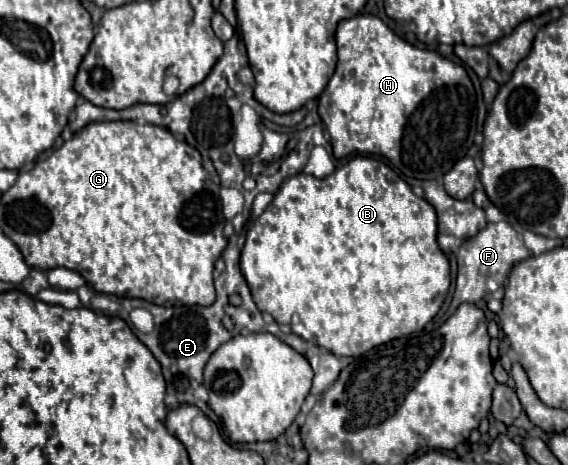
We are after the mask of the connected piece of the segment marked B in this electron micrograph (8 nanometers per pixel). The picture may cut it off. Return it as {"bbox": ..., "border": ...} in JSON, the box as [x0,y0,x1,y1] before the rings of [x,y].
{"bbox":[240,155,450,357],"border":[[[358,155],[324,179],[316,179],[312,175],[298,173],[298,175],[286,179],[286,183],[282,183],[282,187],[276,191],[276,195],[272,199],[272,205],[272,211],[266,209],[260,217],[256,217],[252,221],[252,225],[246,233],[246,243],[244,243],[242,257],[240,257],[240,269],[252,291],[252,297],[254,297],[254,303],[258,305],[258,309],[262,313],[270,313],[278,325],[290,325],[292,333],[300,335],[304,341],[314,341],[316,345],[326,347],[330,353],[334,353],[338,357],[358,357],[366,351],[370,351],[372,347],[378,347],[392,339],[400,339],[410,333],[422,331],[426,327],[426,323],[432,321],[432,317],[440,311],[442,301],[450,287],[450,265],[448,265],[446,255],[442,253],[442,249],[436,243],[436,235],[438,235],[436,211],[434,211],[434,207],[430,207],[430,203],[426,203],[426,199],[416,197],[412,193],[412,189],[408,187],[408,183],[402,181],[384,161]]]}

